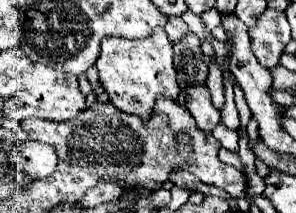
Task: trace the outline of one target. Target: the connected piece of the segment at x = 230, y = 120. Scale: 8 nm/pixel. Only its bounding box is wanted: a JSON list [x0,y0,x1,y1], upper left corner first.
[222,75,240,131]

